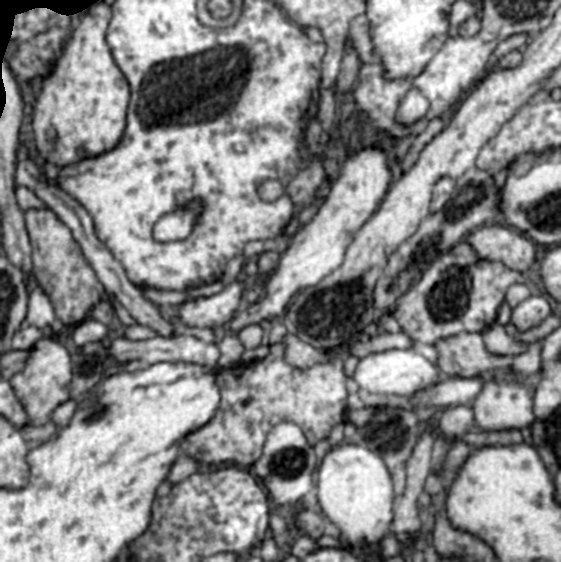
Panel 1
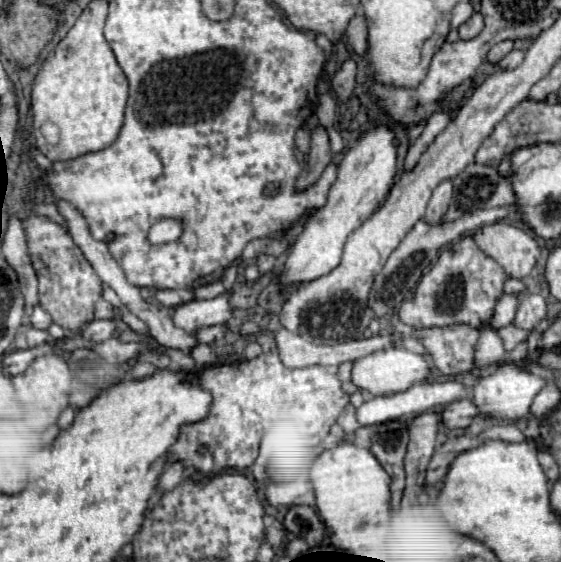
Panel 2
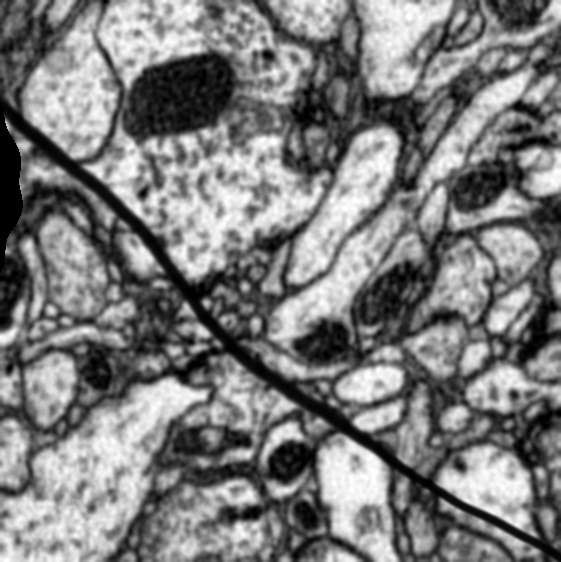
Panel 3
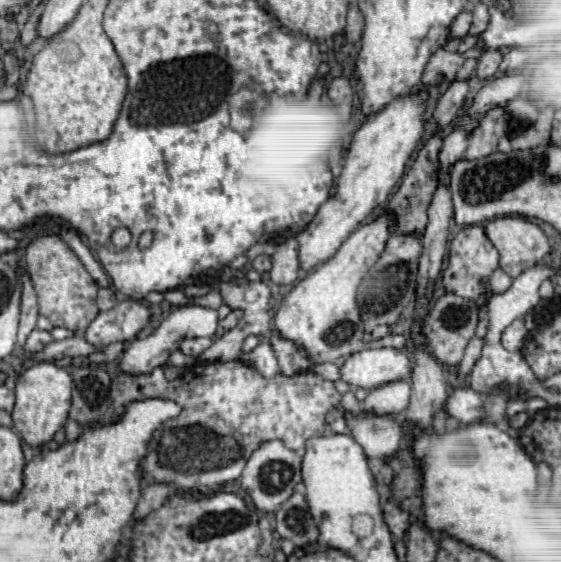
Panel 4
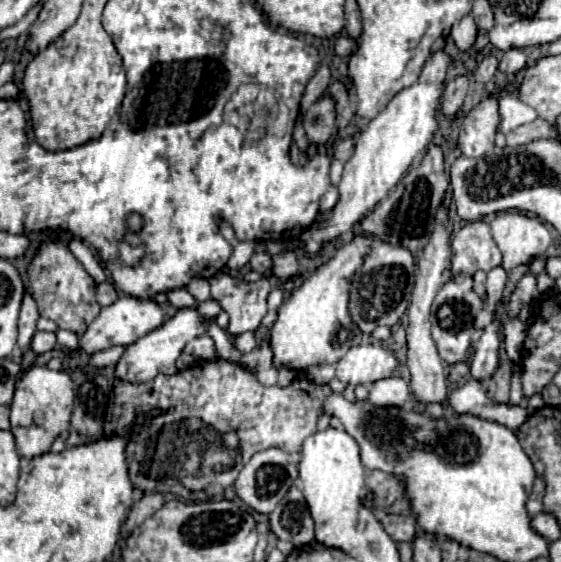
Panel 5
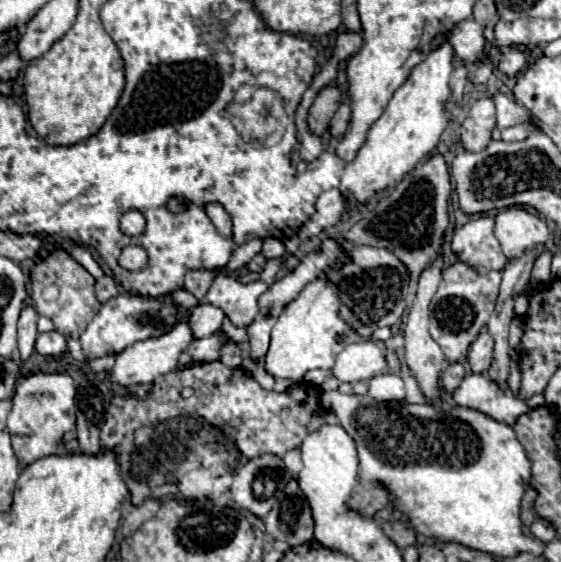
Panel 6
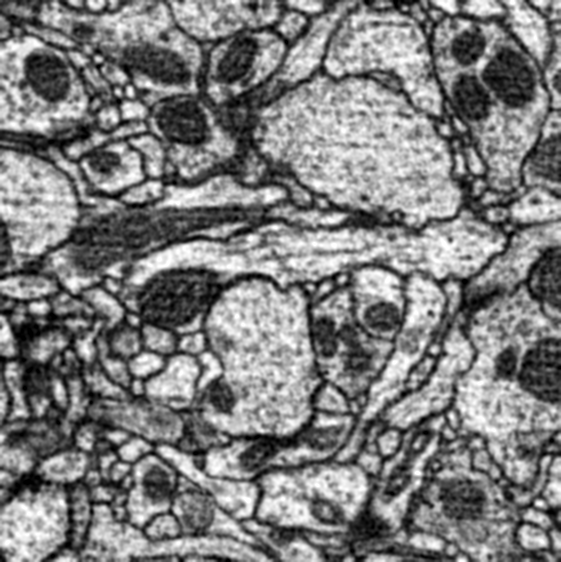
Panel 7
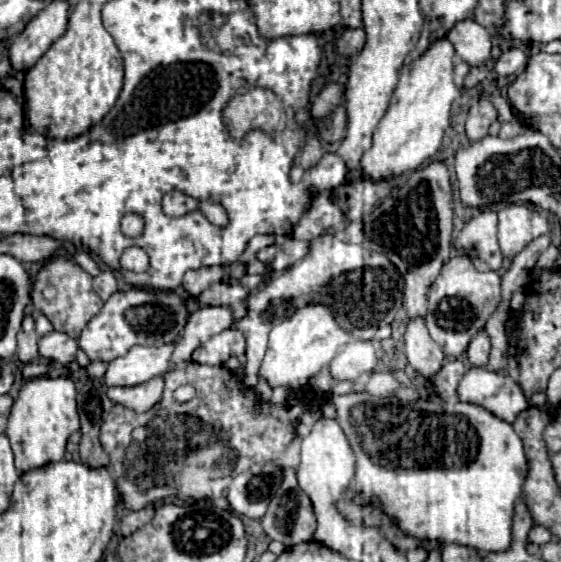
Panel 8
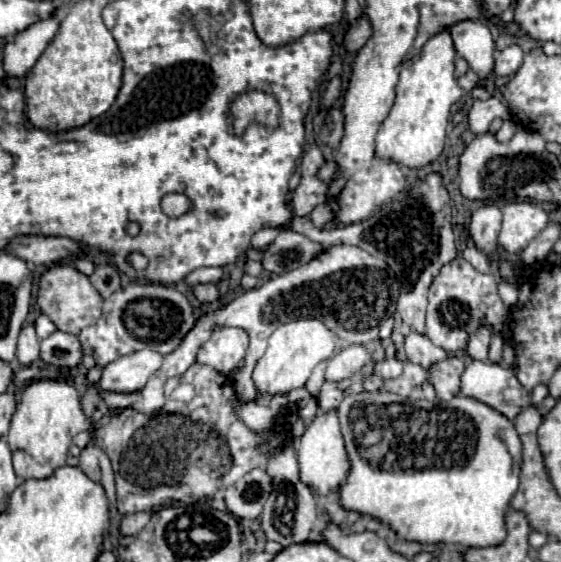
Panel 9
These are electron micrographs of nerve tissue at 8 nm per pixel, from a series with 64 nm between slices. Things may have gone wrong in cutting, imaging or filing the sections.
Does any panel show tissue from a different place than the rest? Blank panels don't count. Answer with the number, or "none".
7

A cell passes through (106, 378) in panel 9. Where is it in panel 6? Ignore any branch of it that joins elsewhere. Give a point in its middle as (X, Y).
(149, 359)

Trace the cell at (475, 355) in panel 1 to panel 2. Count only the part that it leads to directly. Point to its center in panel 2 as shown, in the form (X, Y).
(454, 349)

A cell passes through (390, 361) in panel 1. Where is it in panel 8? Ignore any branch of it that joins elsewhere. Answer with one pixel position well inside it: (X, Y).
(358, 358)

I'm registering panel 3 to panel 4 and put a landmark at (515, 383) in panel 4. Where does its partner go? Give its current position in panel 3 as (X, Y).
(510, 390)

